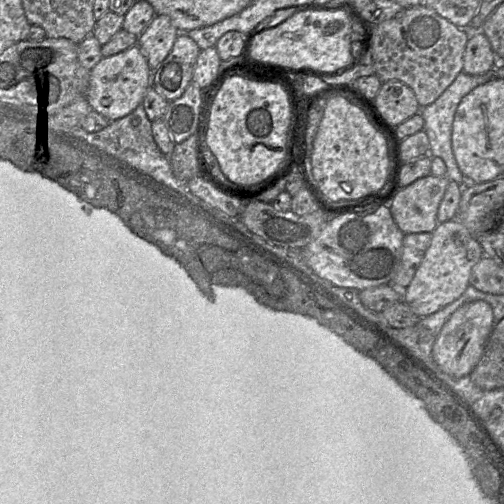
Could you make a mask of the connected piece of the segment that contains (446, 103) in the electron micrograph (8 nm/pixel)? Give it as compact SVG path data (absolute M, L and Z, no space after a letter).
M494 69L486 74L478 76L468 75L462 71L437 100L426 107L422 107L420 111L420 114L424 119L423 130L426 132L429 139L429 155L432 157L441 158L446 164L446 176L448 179L458 183L461 186L465 186L467 181L458 168L451 143L452 125L455 112L463 97L465 97L476 87L485 84L492 79L494 79Z

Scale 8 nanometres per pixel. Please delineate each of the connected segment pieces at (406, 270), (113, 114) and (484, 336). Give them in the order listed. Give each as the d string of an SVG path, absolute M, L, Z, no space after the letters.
M410 233L405 234L403 239L402 254L400 257L397 271L392 280L387 284L392 284L399 290L405 290L413 279L418 267L420 266L423 257L431 242L432 233Z
M137 44L117 54L102 57L90 70L86 99L92 110L109 120L116 120L132 112L152 86L152 69Z
M477 300L457 309L443 325L433 346L433 357L441 369L453 376L469 375L478 364L494 328L490 304Z

